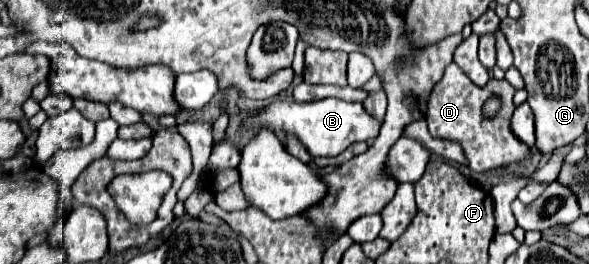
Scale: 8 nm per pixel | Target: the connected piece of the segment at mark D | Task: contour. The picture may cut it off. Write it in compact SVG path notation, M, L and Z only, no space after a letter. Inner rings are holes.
M452 62L446 66L442 80L434 86L432 96L429 97L428 116L426 116L428 130L436 138L460 142L470 162L468 168L472 172L482 174L512 162L520 162L528 158L530 150L522 142L516 142L516 136L510 132L510 118L514 112L514 104L512 104L514 92L516 90L508 86L506 80L500 82L494 78L484 88L480 88ZM492 96L500 96L500 112L496 114L496 118L486 118L482 108L484 108L484 102Z

